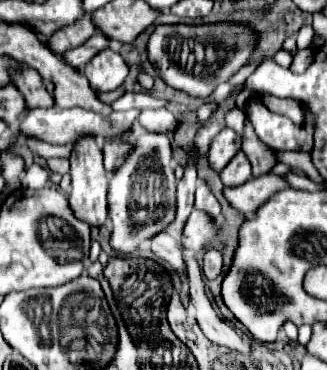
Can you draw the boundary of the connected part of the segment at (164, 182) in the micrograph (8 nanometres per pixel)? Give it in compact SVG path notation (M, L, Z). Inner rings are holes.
M142 133L132 135L136 149L124 159L116 169L110 189L108 189L108 207L112 221L110 245L118 255L130 255L142 241L164 231L176 213L176 177L170 167L170 141L164 133Z

